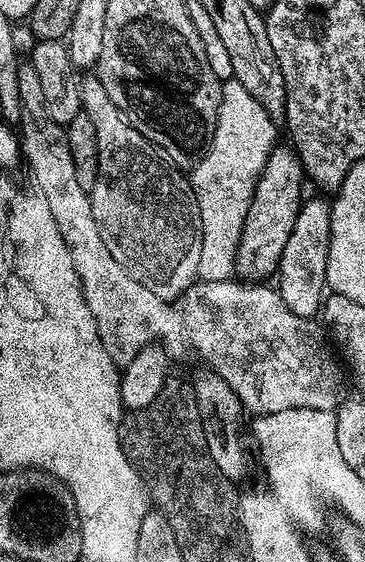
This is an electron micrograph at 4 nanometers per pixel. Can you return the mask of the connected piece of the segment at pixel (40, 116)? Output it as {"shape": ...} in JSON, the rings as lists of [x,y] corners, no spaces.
{"shape":[[[23,62],[17,70],[17,77],[21,114],[17,128],[21,133],[22,155],[25,160],[27,156],[31,176],[35,179],[34,187],[41,190],[45,202],[49,202],[49,210],[57,222],[57,230],[61,230],[61,241],[69,253],[74,275],[83,284],[82,303],[87,303],[93,327],[99,331],[101,342],[105,350],[109,350],[113,362],[120,366],[133,362],[133,358],[137,358],[137,354],[146,344],[160,339],[159,332],[171,332],[172,342],[181,351],[196,352],[211,367],[208,369],[214,375],[219,376],[237,392],[245,408],[256,409],[260,418],[294,408],[334,412],[348,395],[347,384],[343,381],[344,365],[333,351],[328,333],[314,319],[293,314],[274,287],[263,282],[240,282],[235,278],[200,279],[191,284],[189,290],[185,290],[179,299],[162,300],[157,298],[157,294],[153,294],[149,286],[135,279],[117,258],[113,258],[113,254],[109,254],[103,235],[99,233],[97,218],[93,218],[88,189],[77,178],[77,166],[73,162],[73,150],[69,150],[67,129],[64,125],[53,122],[45,102],[40,75],[32,64]]]}

